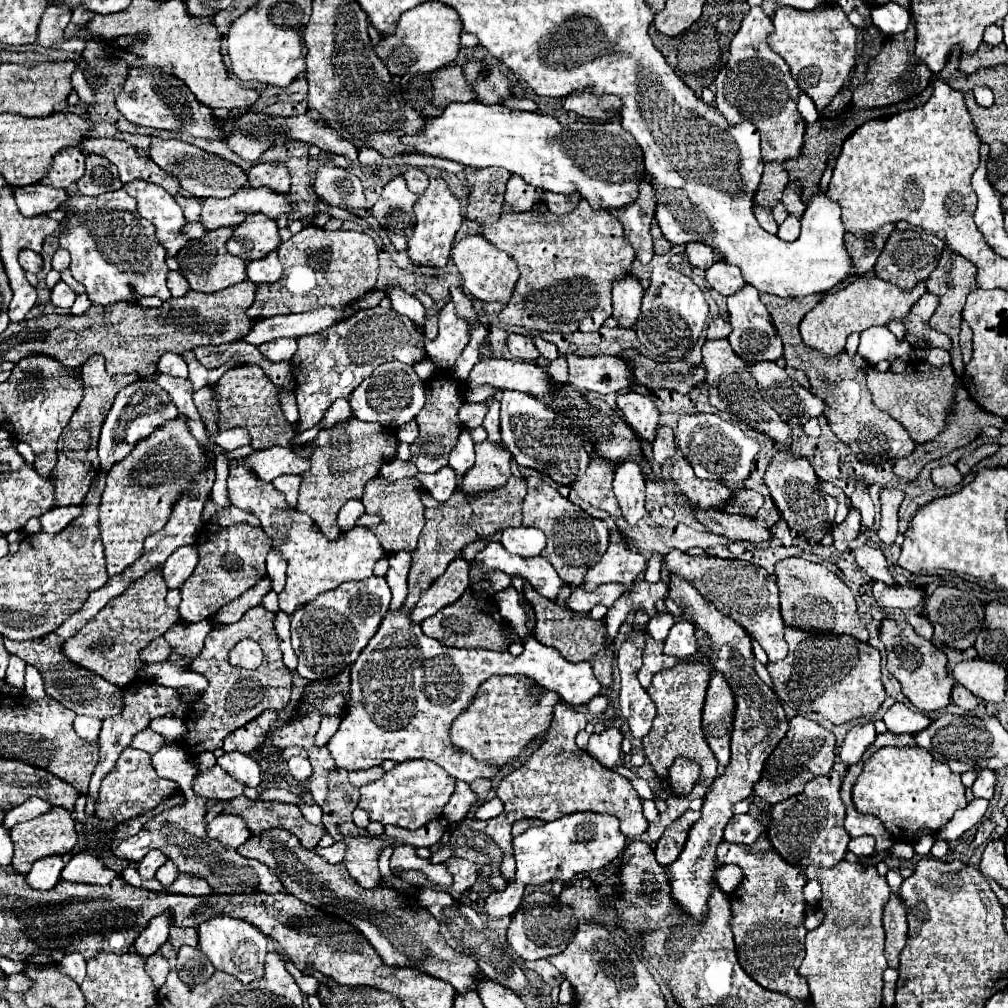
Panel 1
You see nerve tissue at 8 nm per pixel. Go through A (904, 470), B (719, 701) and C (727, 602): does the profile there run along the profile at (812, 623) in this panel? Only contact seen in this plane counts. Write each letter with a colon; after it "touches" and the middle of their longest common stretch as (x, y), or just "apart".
A: apart
B: apart
C: touches (778, 601)

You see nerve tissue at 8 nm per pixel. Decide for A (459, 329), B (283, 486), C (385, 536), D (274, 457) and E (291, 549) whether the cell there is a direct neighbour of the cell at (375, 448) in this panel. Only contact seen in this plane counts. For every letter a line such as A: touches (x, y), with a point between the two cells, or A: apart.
A: apart
B: touches (297, 491)
C: touches (366, 483)
D: touches (309, 467)
E: touches (306, 514)

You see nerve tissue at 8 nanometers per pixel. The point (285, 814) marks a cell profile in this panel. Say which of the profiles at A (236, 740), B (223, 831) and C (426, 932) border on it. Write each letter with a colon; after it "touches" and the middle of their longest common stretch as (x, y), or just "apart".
A: apart
B: touches (239, 817)
C: touches (287, 831)

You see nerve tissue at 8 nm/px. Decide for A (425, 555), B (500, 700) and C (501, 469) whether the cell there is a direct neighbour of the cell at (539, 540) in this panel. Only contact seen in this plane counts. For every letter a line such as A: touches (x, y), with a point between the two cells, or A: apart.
A: touches (510, 527)
B: apart
C: apart

